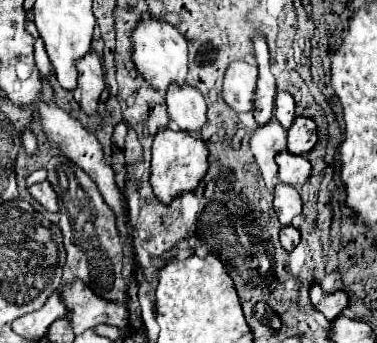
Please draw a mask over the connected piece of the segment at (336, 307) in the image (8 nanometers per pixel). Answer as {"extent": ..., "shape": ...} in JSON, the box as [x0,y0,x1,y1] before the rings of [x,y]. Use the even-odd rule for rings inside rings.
{"extent":[310,284,348,320],"shape":[[[312,284],[310,300],[312,300],[312,306],[316,310],[320,310],[328,320],[336,318],[336,314],[342,314],[342,310],[348,308],[348,294],[346,292],[324,294],[318,284]]]}

